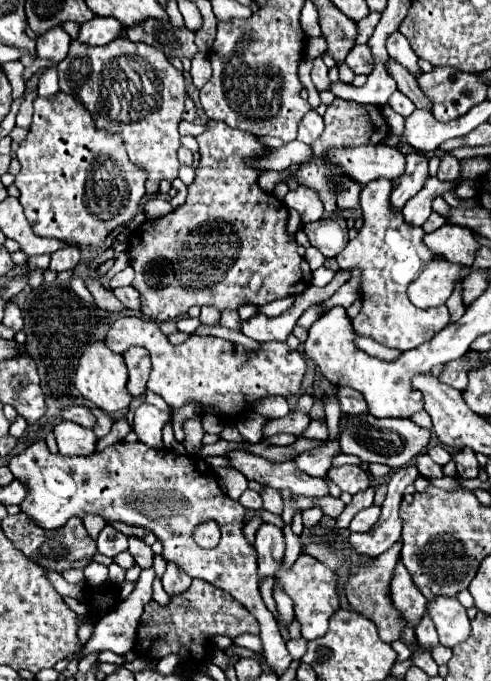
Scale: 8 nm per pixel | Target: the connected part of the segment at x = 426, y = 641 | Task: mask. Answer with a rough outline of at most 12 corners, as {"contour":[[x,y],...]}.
{"contour":[[428,614],[416,626],[418,644],[434,650],[438,634]]}

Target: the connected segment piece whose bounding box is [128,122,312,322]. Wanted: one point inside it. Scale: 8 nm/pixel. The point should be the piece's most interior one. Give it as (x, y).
(204, 253)

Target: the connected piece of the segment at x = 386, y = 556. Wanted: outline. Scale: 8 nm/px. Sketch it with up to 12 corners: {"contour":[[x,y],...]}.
{"contour":[[402,542],[372,566],[354,566],[346,582],[350,606],[378,626],[388,644],[406,622],[390,602]]}

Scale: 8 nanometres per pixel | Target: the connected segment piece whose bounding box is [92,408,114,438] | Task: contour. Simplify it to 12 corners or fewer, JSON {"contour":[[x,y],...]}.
{"contour":[[92,408],[92,414],[98,418],[94,434],[98,438],[110,432],[114,420],[106,412]]}

